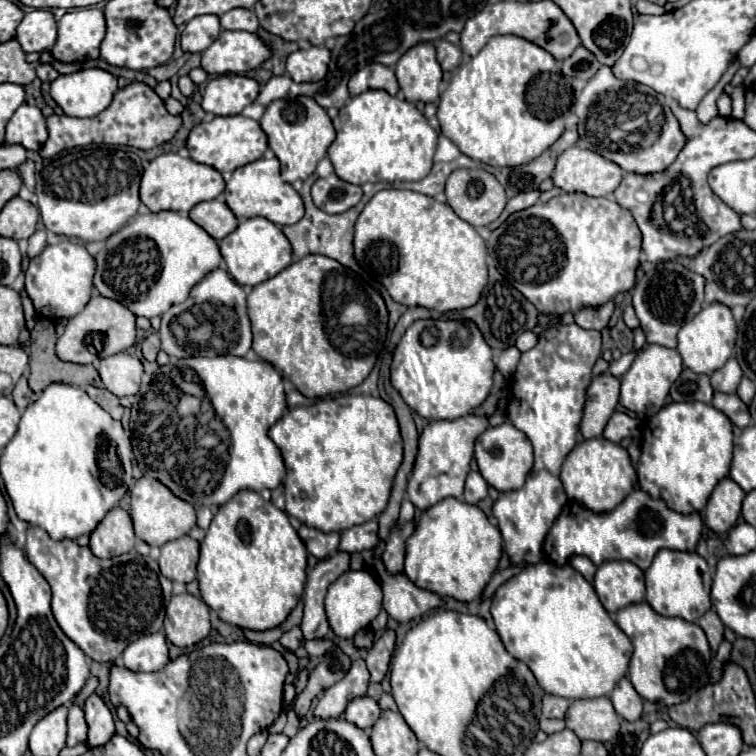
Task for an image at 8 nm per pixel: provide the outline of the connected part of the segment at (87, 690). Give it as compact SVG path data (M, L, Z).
M91 676L79 694L74 698L74 703L80 705L83 703L87 697L89 697L92 693L94 693L95 689L98 686L98 679L94 676Z

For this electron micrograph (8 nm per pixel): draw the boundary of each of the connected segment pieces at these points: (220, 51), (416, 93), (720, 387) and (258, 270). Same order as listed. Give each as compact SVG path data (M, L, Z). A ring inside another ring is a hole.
M223 30L203 52L201 68L209 74L247 74L271 58L267 42L253 32Z
M419 42L395 64L395 74L409 102L435 102L439 98L441 68L433 42Z
M729 358L727 364L723 368L719 368L717 372L713 372L709 378L711 378L713 390L717 390L717 392L735 392L737 386L739 386L741 376L743 376L743 372L741 372L737 360Z
M261 216L243 220L229 236L219 240L219 248L229 274L241 286L255 286L261 284L263 280L269 280L271 276L275 276L275 272L281 272L283 268L287 268L287 264L291 264L293 254L291 244L283 234L283 230Z

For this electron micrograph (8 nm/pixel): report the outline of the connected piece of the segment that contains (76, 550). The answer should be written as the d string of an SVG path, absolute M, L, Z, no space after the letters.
M33 526L27 530L25 554L51 586L51 612L57 624L89 658L111 662L123 654L127 644L163 628L159 566L149 556L127 552L101 560L75 540L51 540L43 528Z

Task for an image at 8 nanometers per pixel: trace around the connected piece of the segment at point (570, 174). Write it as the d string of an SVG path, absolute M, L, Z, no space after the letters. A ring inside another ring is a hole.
M571 146L557 158L553 182L563 192L585 192L587 196L611 198L623 174L625 172L615 162L591 150Z

